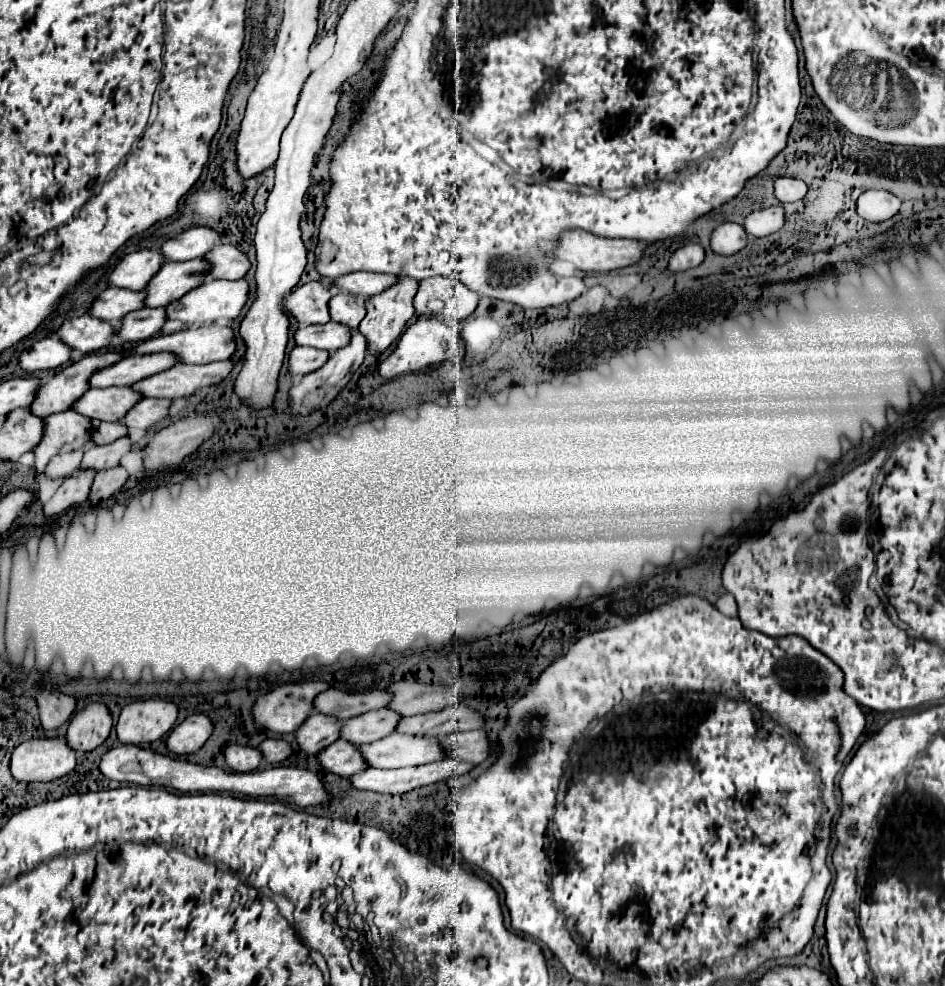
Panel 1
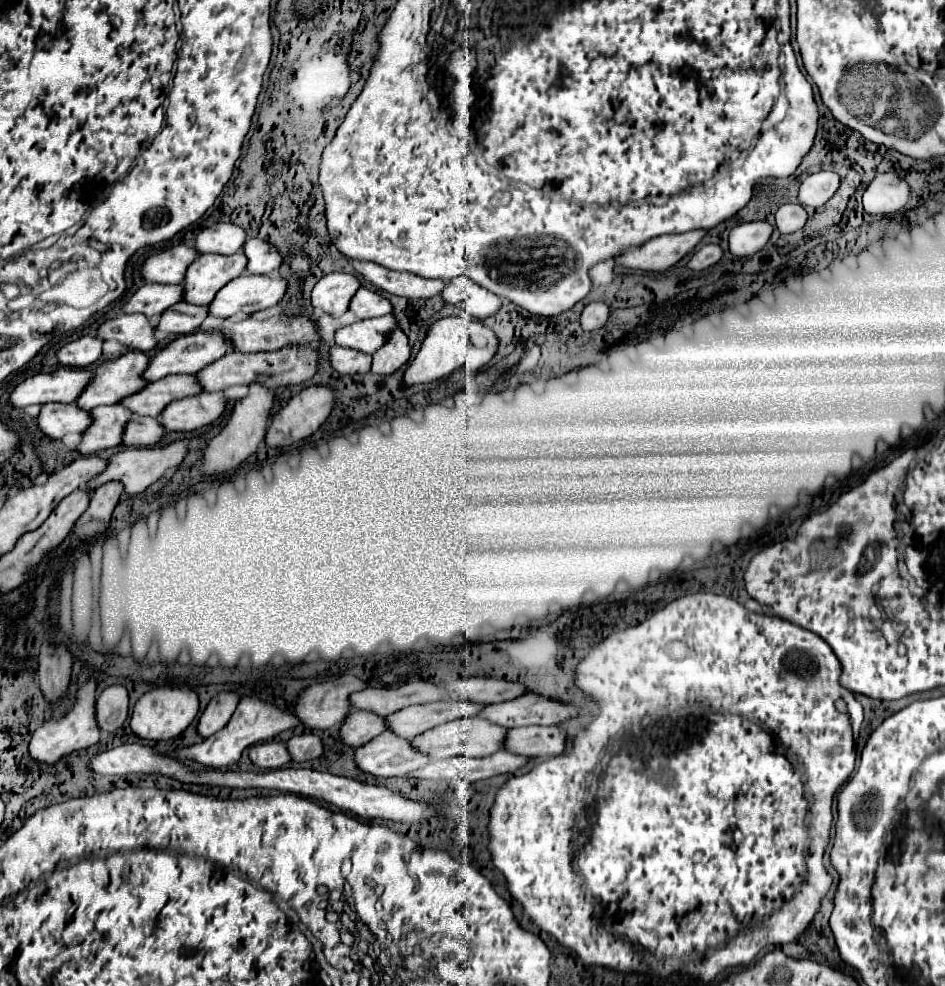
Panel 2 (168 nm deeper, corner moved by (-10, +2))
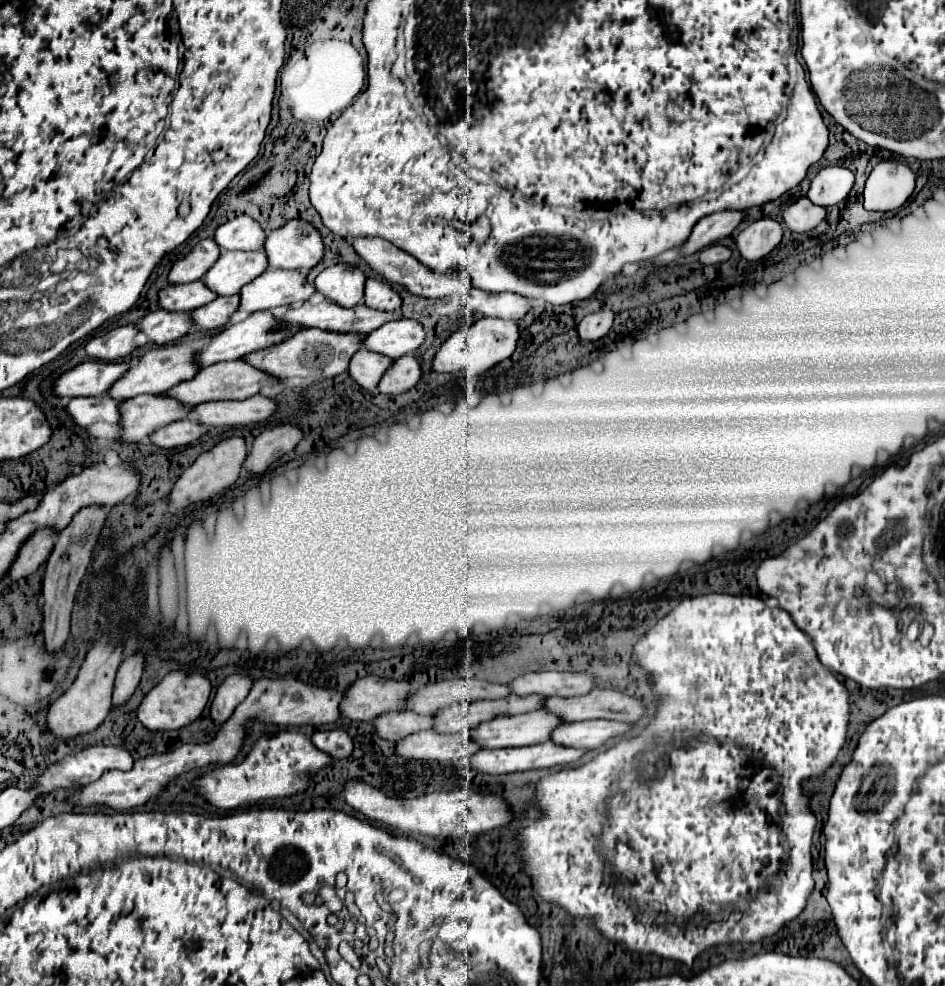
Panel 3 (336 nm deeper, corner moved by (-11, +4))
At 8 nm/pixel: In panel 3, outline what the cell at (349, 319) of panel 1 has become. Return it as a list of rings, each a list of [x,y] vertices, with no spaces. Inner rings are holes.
[[[370,278],[366,280],[366,288],[364,288],[364,304],[368,308],[374,310],[382,310],[382,312],[396,312],[400,310],[400,296],[380,278]]]

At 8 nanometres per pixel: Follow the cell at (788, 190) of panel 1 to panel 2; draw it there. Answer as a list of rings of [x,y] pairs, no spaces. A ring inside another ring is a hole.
[[[815,172],[811,176],[805,178],[805,182],[801,184],[799,190],[799,204],[801,206],[811,206],[811,208],[819,208],[823,204],[827,204],[835,192],[841,186],[841,178],[837,172]]]

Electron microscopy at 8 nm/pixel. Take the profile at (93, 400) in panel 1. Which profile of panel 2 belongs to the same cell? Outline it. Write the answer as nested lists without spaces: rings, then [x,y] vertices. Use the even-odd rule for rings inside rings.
[[[173,374],[173,376],[165,376],[157,382],[147,384],[135,396],[121,400],[121,404],[129,406],[129,410],[133,410],[133,414],[137,416],[159,418],[161,410],[165,410],[165,406],[171,404],[173,400],[199,396],[201,392],[203,388],[193,374]]]

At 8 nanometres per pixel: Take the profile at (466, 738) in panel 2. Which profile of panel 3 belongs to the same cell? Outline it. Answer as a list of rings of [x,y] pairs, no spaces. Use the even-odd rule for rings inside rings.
[[[534,710],[518,716],[498,716],[486,724],[478,724],[472,730],[480,748],[506,748],[506,746],[530,746],[546,742],[550,730],[560,726],[558,718],[544,710]]]

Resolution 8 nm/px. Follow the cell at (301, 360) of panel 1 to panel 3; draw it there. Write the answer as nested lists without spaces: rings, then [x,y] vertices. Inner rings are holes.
[[[358,350],[350,358],[348,374],[362,388],[372,390],[372,388],[376,388],[378,380],[382,378],[382,374],[386,372],[386,368],[390,364],[392,364],[392,358],[388,358],[388,356],[382,356],[382,354],[376,354],[376,352],[368,352],[368,350]]]

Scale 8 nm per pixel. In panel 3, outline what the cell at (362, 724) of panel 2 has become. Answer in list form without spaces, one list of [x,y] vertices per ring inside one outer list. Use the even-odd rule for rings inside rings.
[[[410,710],[384,712],[382,716],[378,716],[378,720],[372,722],[378,736],[382,736],[384,740],[390,740],[390,742],[396,742],[418,730],[428,730],[428,728],[432,728],[432,724],[434,724],[432,716],[420,716]]]

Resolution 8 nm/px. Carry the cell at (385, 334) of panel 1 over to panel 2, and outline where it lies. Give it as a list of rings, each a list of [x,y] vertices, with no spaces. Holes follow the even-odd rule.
[[[393,330],[393,336],[389,336],[389,342],[385,342],[385,346],[377,350],[377,354],[373,354],[371,372],[389,376],[399,368],[403,368],[409,362],[409,356],[411,356],[411,348],[409,348],[407,336],[403,334],[403,330]]]

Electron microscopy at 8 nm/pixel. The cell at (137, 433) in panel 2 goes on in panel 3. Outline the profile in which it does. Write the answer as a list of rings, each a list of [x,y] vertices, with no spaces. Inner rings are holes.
[[[190,418],[176,420],[174,424],[166,424],[166,426],[158,428],[158,432],[152,432],[150,442],[158,448],[176,448],[176,446],[186,446],[186,444],[198,440],[204,432],[208,432],[208,428]]]

